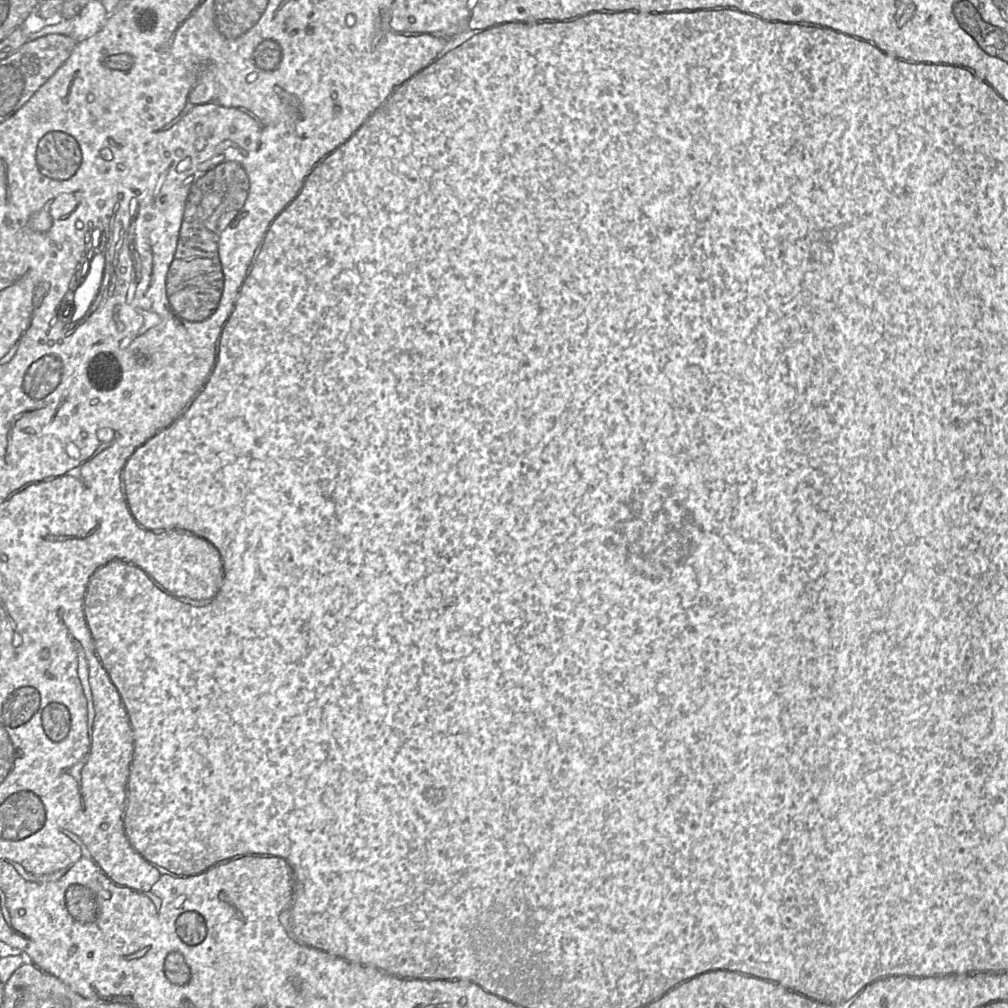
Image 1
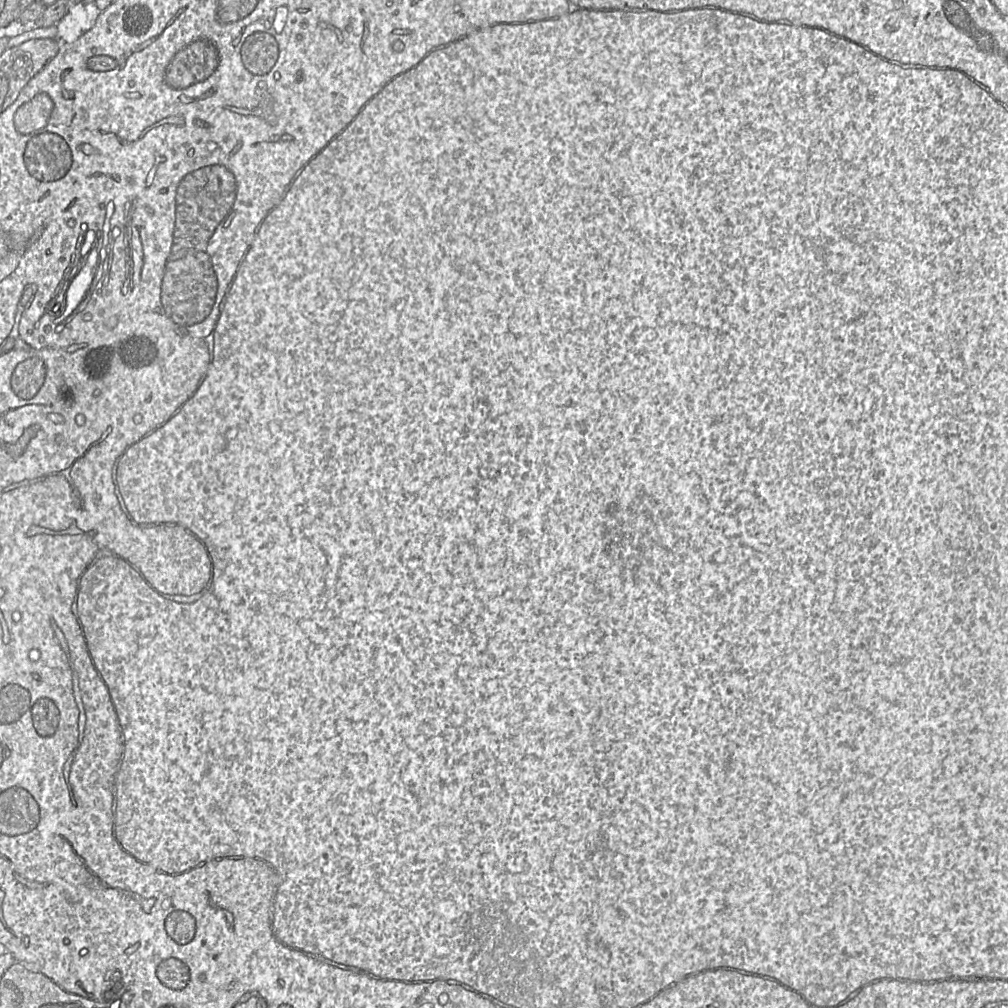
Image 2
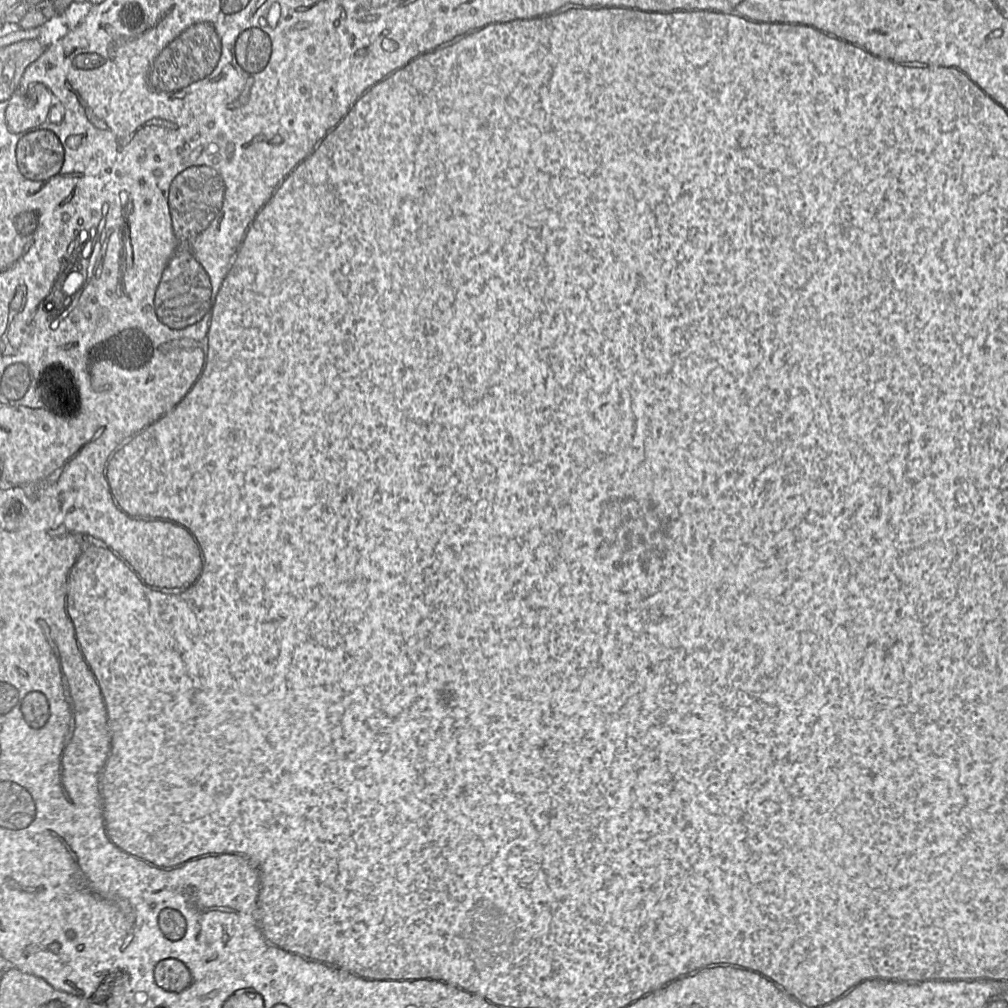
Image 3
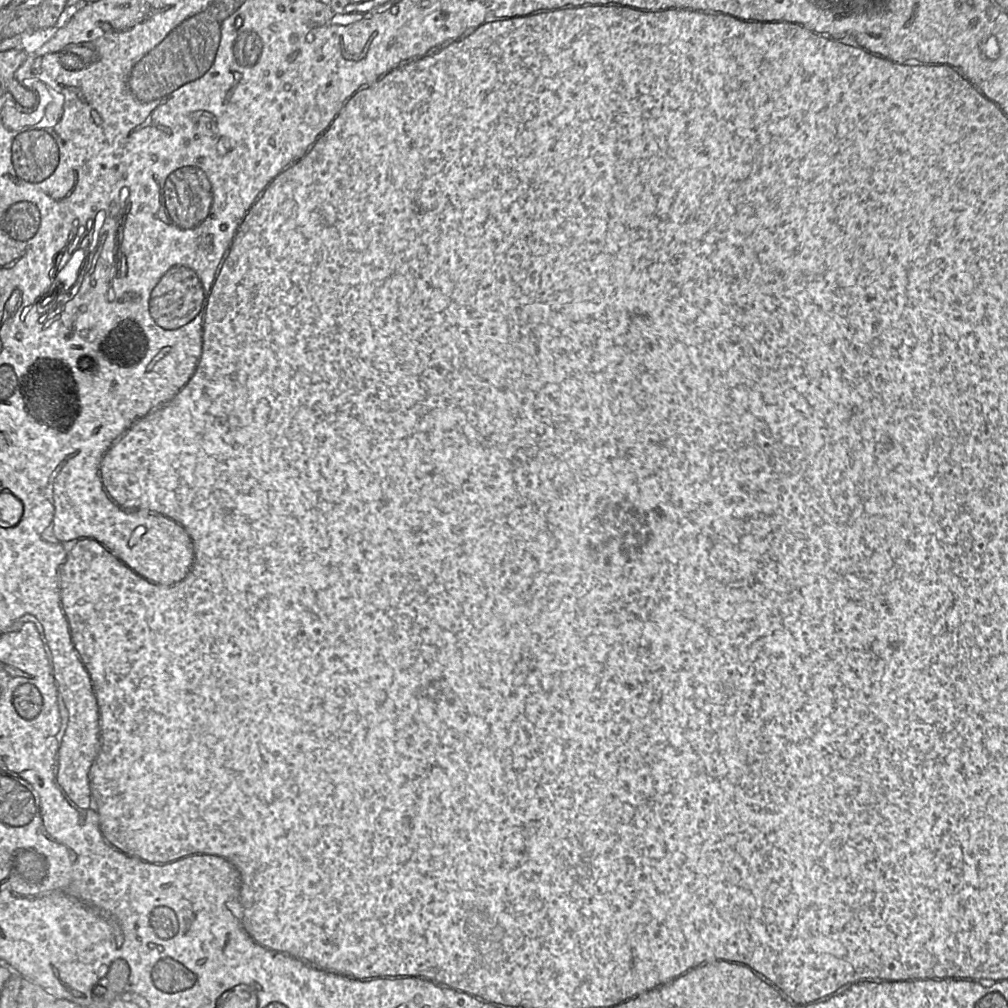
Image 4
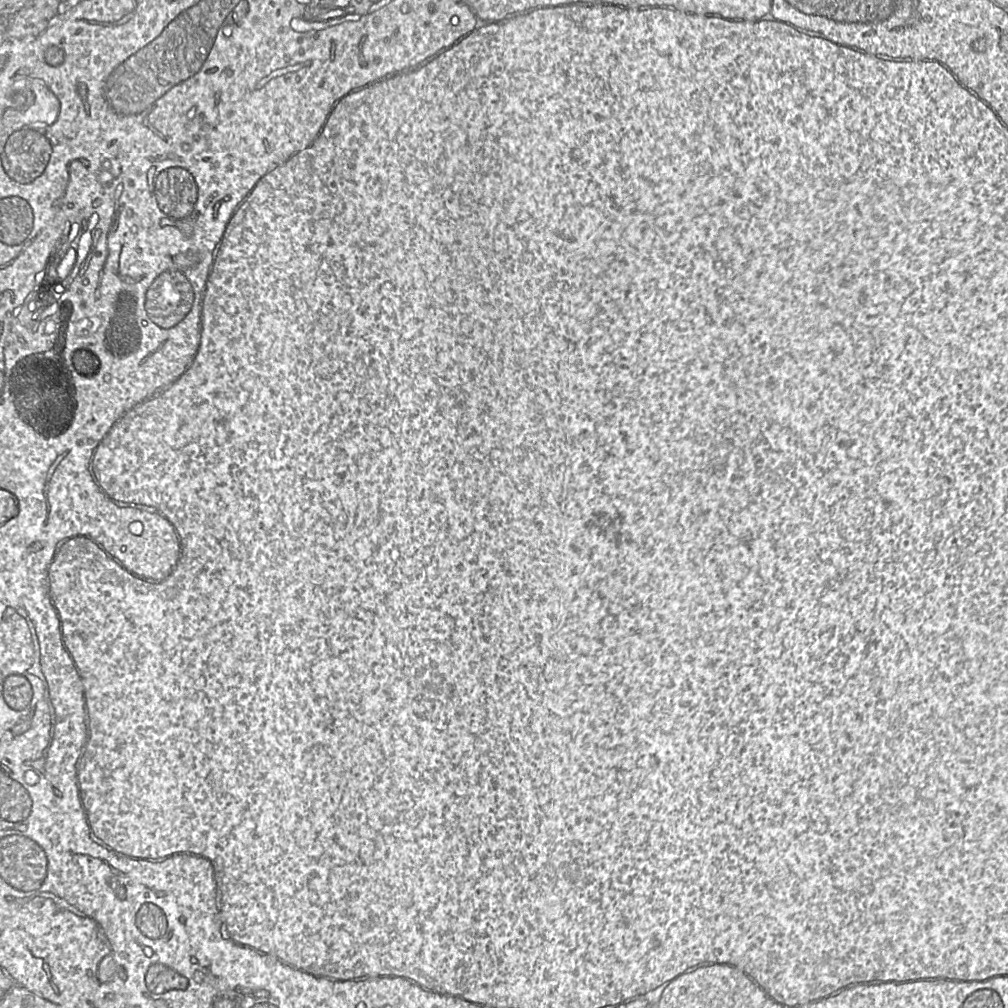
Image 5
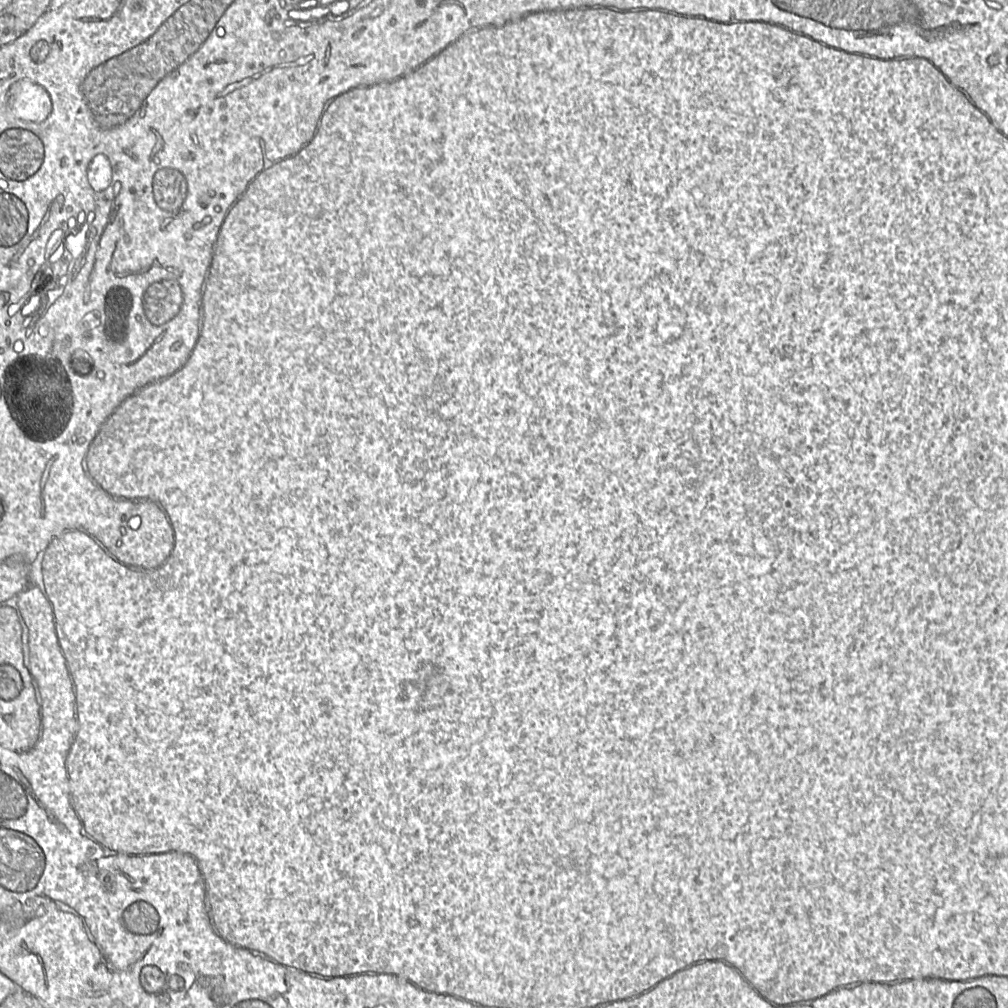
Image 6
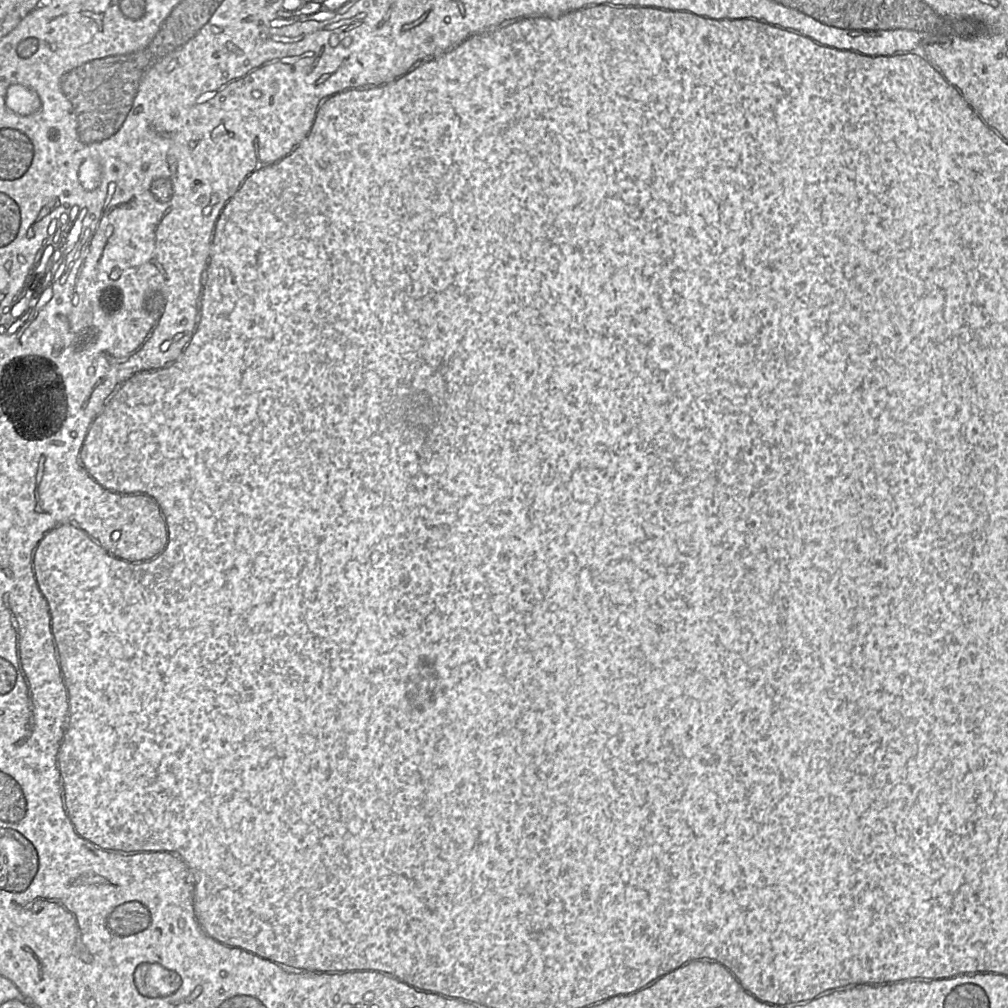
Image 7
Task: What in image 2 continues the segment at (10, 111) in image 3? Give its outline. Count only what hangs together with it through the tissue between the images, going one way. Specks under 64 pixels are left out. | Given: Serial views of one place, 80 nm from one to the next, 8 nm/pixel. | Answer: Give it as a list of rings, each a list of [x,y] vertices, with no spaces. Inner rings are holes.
[[[46,93],[35,95],[15,112],[14,125],[16,130],[22,134],[29,134],[45,127],[53,105],[51,97]]]

